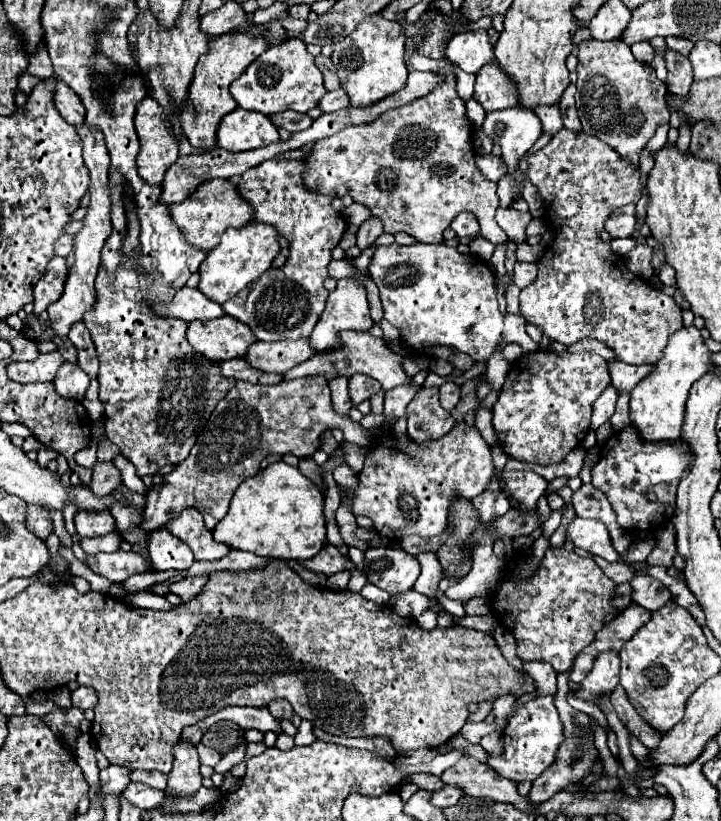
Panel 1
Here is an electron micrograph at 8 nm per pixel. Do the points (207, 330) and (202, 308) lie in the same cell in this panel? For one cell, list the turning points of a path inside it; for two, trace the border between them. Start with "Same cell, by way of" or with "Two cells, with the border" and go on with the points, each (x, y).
Two cells, with the border (189, 322), (195, 320), (205, 321), (210, 319), (217, 319), (223, 317), (225, 314)

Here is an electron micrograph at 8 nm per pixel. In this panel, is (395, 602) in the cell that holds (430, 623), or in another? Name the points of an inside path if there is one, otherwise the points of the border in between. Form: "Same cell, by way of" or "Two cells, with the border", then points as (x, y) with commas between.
Two cells, with the border (415, 620), (424, 611), (430, 609)

